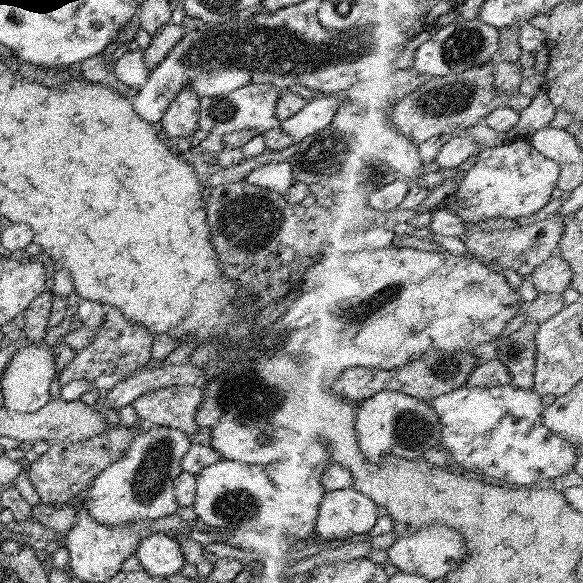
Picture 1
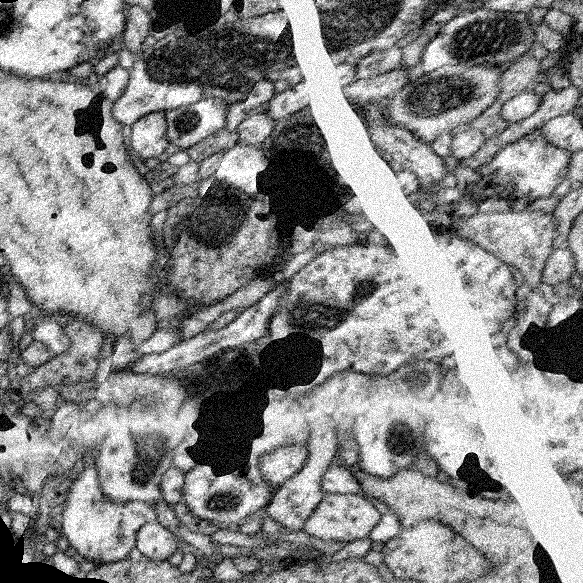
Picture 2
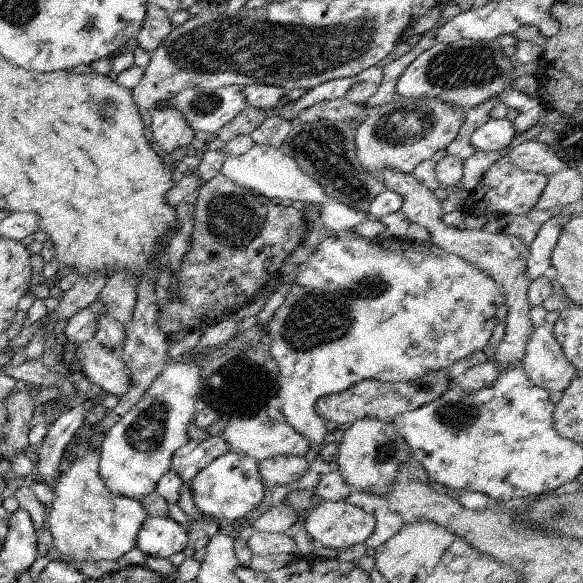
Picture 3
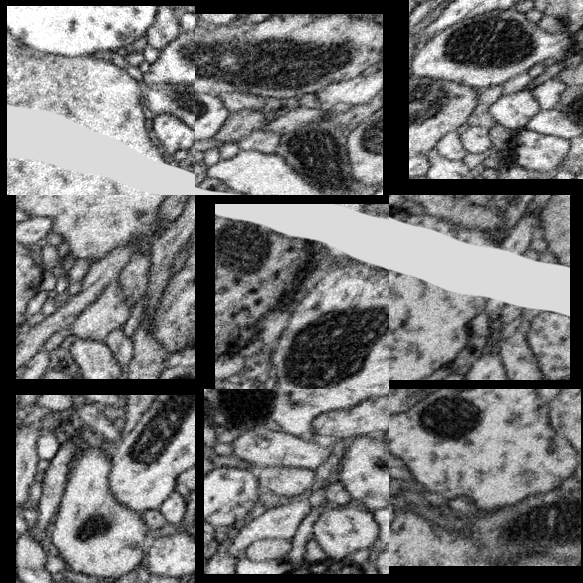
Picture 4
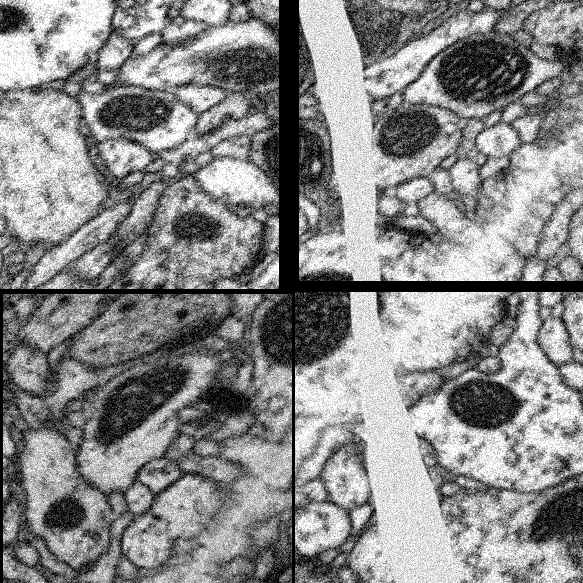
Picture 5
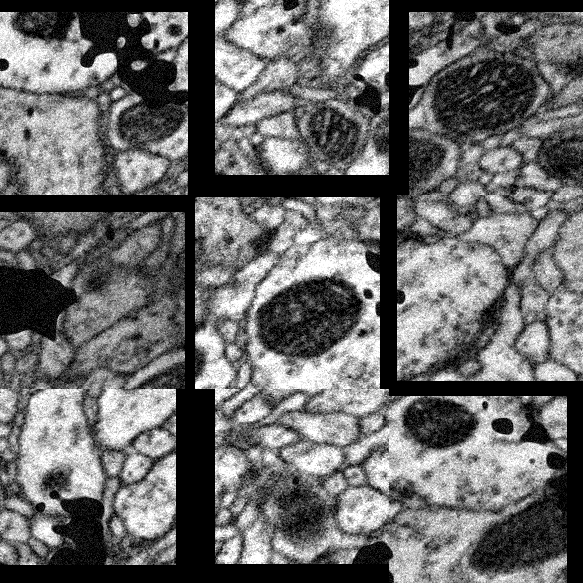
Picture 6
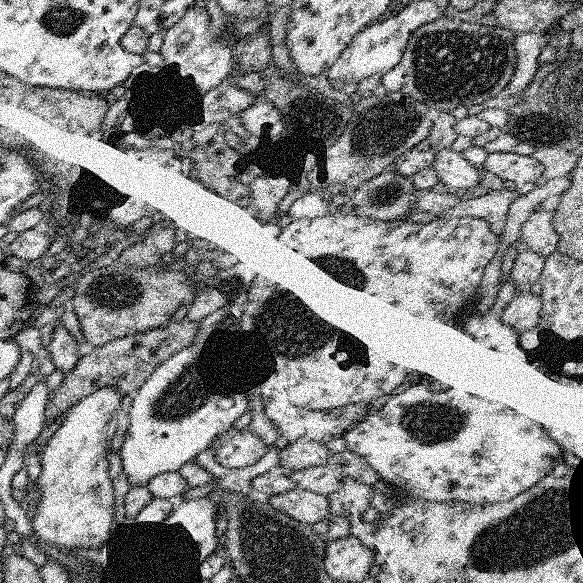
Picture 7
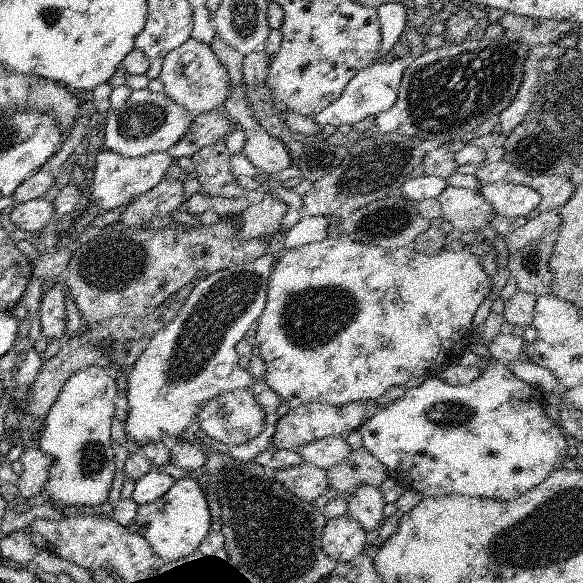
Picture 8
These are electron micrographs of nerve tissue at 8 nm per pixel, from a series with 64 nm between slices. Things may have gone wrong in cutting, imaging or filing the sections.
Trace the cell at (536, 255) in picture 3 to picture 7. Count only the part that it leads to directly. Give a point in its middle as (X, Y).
(475, 443)

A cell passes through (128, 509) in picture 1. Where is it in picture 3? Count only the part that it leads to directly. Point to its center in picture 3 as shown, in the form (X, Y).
(136, 452)

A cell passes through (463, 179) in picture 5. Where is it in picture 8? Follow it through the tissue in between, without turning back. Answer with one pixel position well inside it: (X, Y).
(468, 211)

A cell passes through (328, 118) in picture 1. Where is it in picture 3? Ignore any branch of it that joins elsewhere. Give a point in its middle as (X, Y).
(335, 89)

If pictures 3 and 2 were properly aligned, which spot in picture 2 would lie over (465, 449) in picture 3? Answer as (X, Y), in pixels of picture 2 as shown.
(464, 445)

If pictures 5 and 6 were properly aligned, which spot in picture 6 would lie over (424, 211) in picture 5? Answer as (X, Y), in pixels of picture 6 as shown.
(416, 209)

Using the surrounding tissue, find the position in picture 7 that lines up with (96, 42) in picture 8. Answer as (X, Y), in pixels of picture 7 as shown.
(107, 51)

